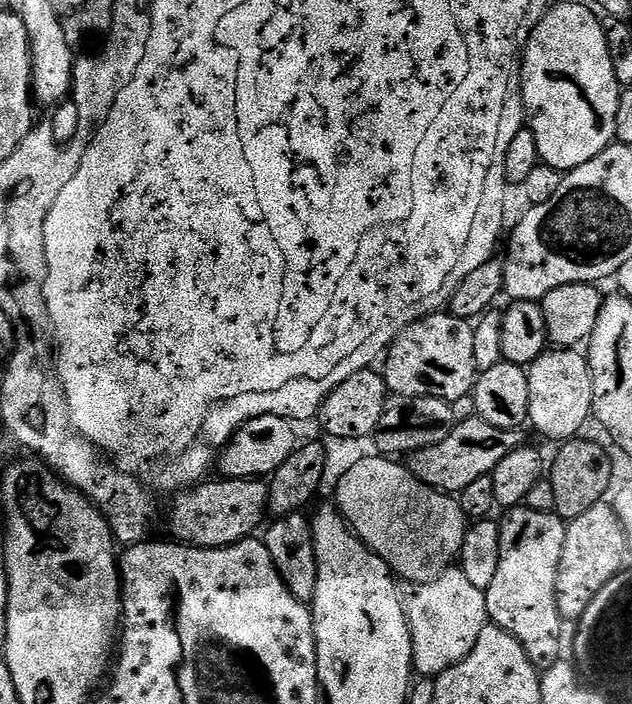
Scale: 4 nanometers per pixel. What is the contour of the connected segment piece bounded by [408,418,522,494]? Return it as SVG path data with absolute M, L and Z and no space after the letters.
M479 418L462 420L454 430L438 446L428 447L413 453L408 460L408 469L423 484L445 494L458 494L475 482L477 478L491 476L492 471L514 450L522 446L519 431L502 430L498 426L490 426L490 422Z

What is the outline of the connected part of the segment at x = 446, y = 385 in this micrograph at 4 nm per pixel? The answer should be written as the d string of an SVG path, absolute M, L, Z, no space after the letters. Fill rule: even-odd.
M444 310L425 314L400 333L386 353L382 375L392 396L438 398L453 401L469 395L476 386L474 327Z

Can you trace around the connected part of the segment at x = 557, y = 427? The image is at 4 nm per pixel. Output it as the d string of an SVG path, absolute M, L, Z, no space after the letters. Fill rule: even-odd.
M553 347L527 365L530 382L530 414L528 424L536 427L548 440L567 442L579 437L584 423L593 419L592 371L588 357L576 348Z

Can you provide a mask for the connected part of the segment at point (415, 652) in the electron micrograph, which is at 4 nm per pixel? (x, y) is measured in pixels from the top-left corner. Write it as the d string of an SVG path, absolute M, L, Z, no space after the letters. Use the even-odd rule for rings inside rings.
M450 566L441 576L425 584L405 583L400 588L404 613L412 635L412 667L429 678L441 676L474 650L478 634L489 627L488 597L466 578L458 566Z

